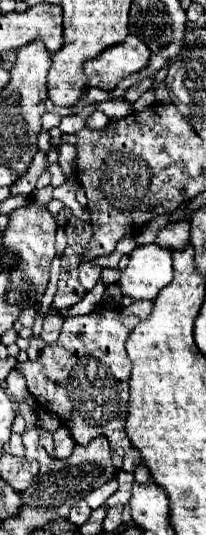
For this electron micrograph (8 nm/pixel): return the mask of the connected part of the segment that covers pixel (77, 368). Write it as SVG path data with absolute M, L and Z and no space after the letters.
M133 301L129 307L97 307L97 311L85 317L65 317L59 339L45 345L37 361L17 365L39 407L55 413L71 431L77 445L87 445L95 437L109 441L111 461L117 471L121 469L125 451L131 447L125 433L131 377L131 359L127 359L125 339L137 323L149 317L151 309L151 301Z

